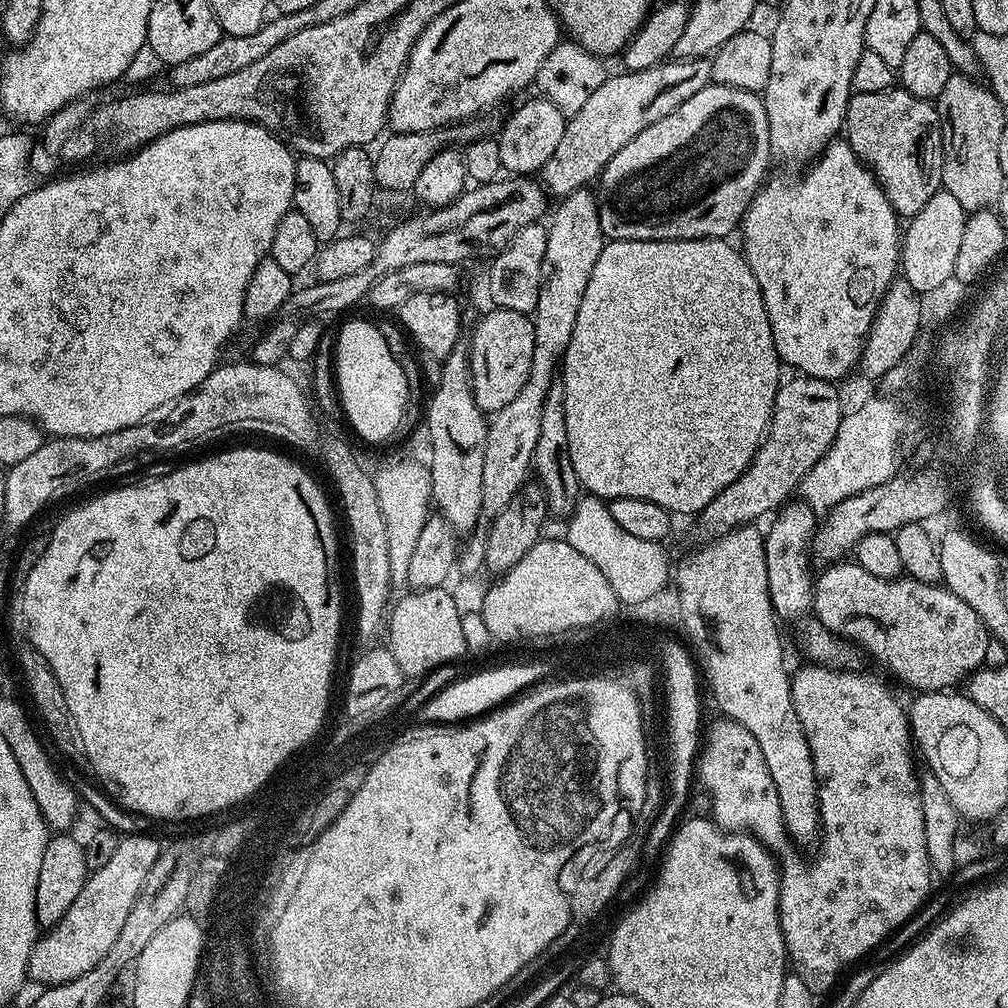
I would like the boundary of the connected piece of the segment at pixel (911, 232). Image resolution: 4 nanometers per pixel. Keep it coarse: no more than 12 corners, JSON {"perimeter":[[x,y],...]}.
{"perimeter":[[939,191],[907,221],[899,271],[921,294],[954,276],[969,213]]}

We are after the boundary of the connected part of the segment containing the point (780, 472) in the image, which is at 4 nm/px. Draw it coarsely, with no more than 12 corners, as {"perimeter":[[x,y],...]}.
{"perimeter":[[785,379],[750,466],[698,513],[704,538],[789,503],[830,450],[835,383]]}

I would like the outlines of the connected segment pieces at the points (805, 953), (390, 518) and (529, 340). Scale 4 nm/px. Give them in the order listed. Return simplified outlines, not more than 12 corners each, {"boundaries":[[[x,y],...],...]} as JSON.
{"boundaries":[[[791,673],[822,835],[803,860],[754,734],[707,729],[711,819],[778,861],[820,994],[932,892],[903,703]],[[412,460],[375,473],[392,579],[430,515],[432,477]],[[493,307],[468,348],[485,414],[518,398],[534,358],[532,316]]]}

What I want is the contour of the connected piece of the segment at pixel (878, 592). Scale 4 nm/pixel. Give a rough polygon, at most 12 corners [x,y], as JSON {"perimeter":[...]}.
{"perimeter":[[817,575],[815,619],[916,692],[985,667],[988,629],[958,594]]}

